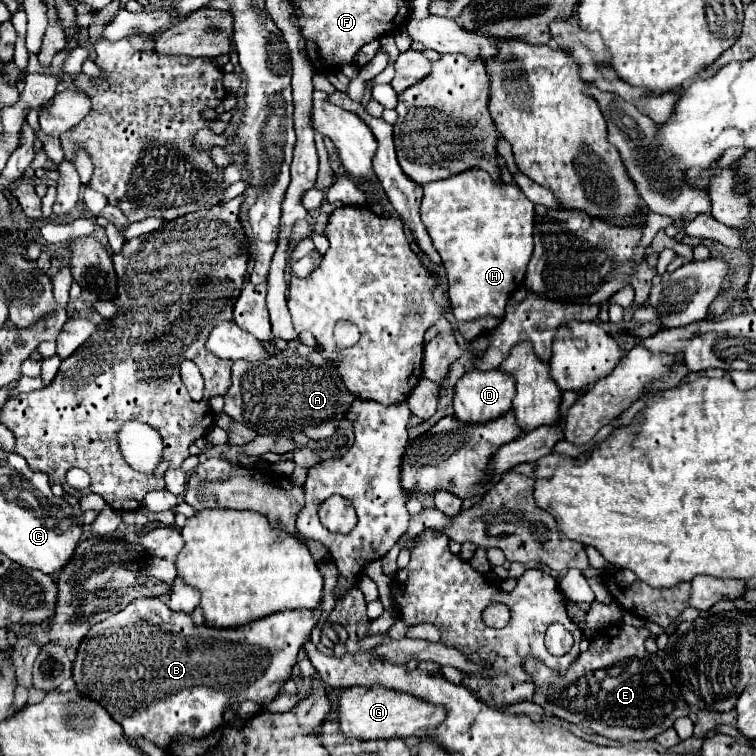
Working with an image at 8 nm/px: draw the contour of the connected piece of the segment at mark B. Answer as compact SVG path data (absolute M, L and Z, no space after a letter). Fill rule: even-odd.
M138 598L114 616L94 624L78 646L74 660L74 682L82 696L96 700L122 726L128 742L144 738L154 746L168 750L174 740L188 736L192 740L206 738L222 726L224 710L246 700L268 704L278 696L278 688L290 678L300 646L310 640L310 630L320 618L320 610L276 612L264 620L252 622L248 628L214 630L194 626L188 614L172 612L160 598Z

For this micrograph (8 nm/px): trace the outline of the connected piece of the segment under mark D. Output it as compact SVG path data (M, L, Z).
M472 370L472 372L464 374L456 384L454 416L462 424L486 424L486 422L492 422L492 420L496 420L496 418L510 412L514 390L516 390L514 380L506 372L500 372L500 370L490 370L490 372Z

